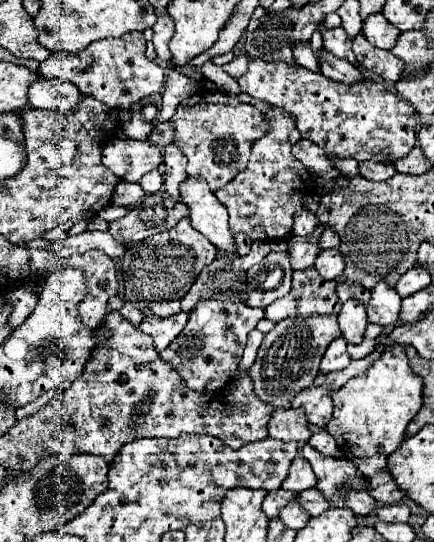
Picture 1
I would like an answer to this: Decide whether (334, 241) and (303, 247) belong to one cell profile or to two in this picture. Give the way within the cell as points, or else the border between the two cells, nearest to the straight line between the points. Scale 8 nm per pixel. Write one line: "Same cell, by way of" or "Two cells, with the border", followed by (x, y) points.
Two cells, with the border (321, 251), (318, 248), (317, 241), (318, 237), (322, 235), (322, 232), (325, 230), (325, 228)

